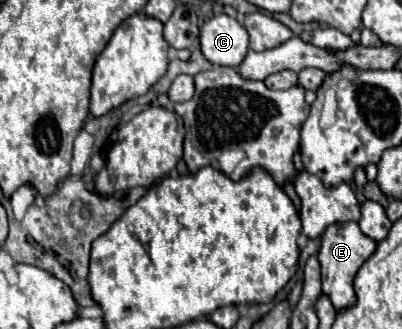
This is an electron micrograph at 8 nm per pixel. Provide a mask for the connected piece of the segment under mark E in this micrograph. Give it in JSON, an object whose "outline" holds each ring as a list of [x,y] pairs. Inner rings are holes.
{"outline":[[[341,222],[341,224],[331,224],[323,238],[321,238],[321,250],[319,250],[319,262],[321,262],[321,282],[323,282],[323,292],[331,298],[333,306],[345,308],[355,304],[355,292],[353,292],[353,278],[361,264],[375,252],[377,242],[369,236],[365,236],[359,228],[357,222]]]}

